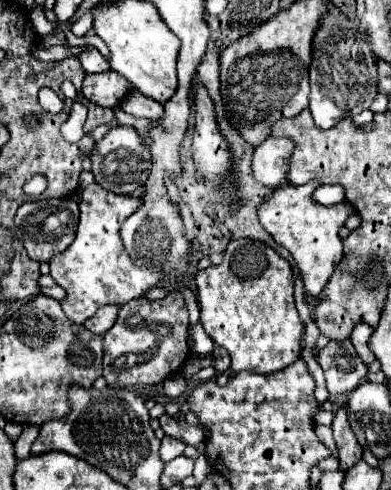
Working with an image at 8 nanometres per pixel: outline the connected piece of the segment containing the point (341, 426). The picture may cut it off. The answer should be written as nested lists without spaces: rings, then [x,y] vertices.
[[[339,408],[335,418],[333,418],[333,438],[335,438],[335,444],[337,444],[339,468],[349,470],[351,466],[355,466],[361,460],[363,450],[357,446],[353,430],[349,430],[345,408]]]

